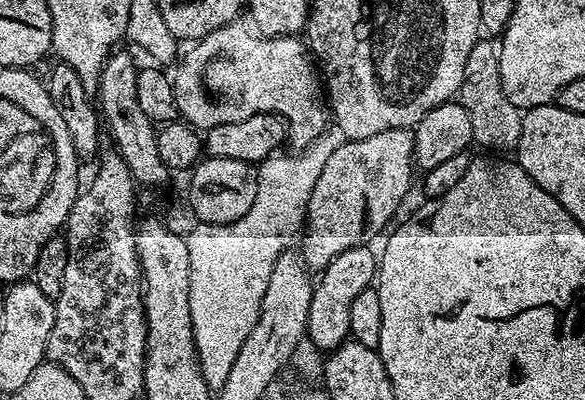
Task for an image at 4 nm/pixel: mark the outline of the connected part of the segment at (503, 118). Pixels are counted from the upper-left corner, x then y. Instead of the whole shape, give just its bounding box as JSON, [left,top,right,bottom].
[457,37,523,153]

